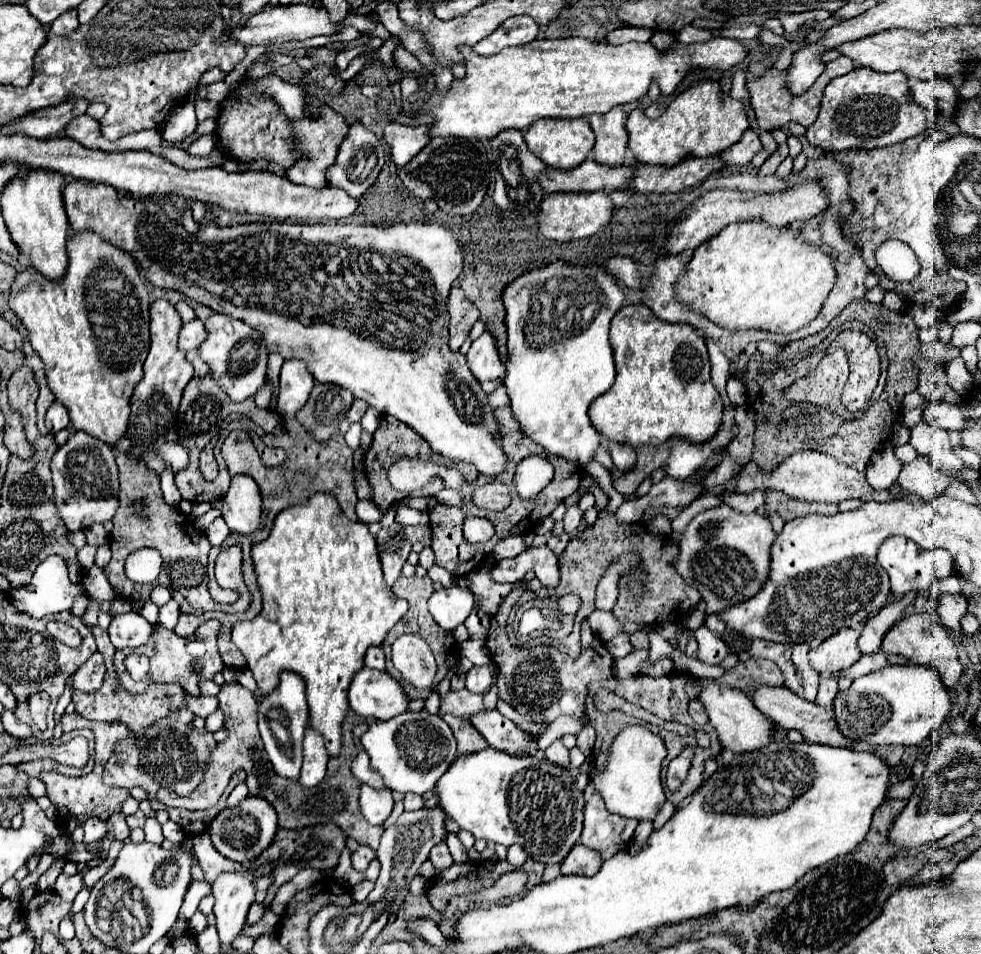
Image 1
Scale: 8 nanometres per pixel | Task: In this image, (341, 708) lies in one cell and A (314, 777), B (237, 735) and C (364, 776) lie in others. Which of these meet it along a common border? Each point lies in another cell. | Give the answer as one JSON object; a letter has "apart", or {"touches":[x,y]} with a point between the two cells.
{"A":{"touches":[321,737]},"B":{"touches":[341,736]},"C":"apart"}

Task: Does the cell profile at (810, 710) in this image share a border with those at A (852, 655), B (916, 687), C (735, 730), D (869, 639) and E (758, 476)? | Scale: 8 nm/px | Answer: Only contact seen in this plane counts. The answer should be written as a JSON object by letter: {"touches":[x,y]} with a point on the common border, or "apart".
{"A":"apart","B":{"touches":[838,727]},"C":{"touches":[760,711]},"D":"apart","E":"apart"}

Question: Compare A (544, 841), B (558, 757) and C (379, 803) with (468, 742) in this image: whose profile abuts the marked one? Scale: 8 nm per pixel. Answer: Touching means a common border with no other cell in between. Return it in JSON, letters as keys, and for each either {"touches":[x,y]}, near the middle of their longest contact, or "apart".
{"A":{"touches":[472,752]},"B":"apart","C":"apart"}

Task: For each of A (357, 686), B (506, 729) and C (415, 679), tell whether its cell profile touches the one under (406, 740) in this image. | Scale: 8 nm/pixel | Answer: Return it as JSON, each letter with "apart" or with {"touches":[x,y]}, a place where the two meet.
{"A":{"touches":[392,717]},"B":"apart","C":"apart"}

